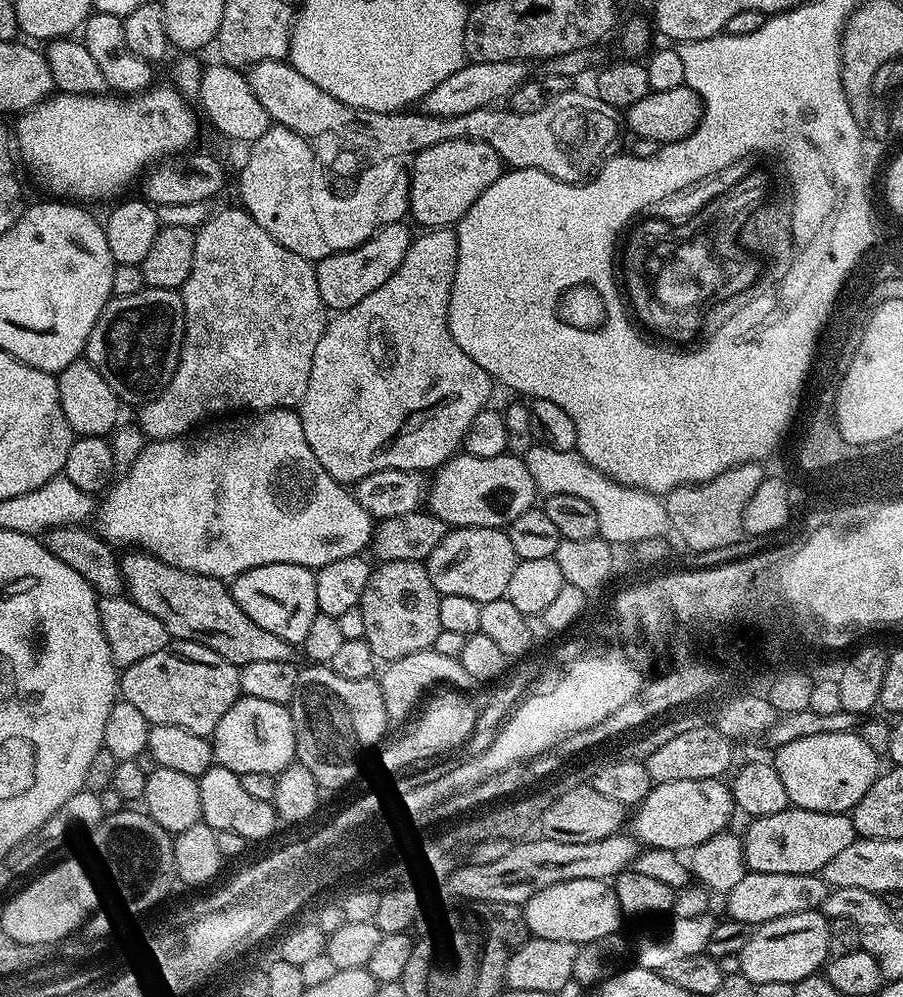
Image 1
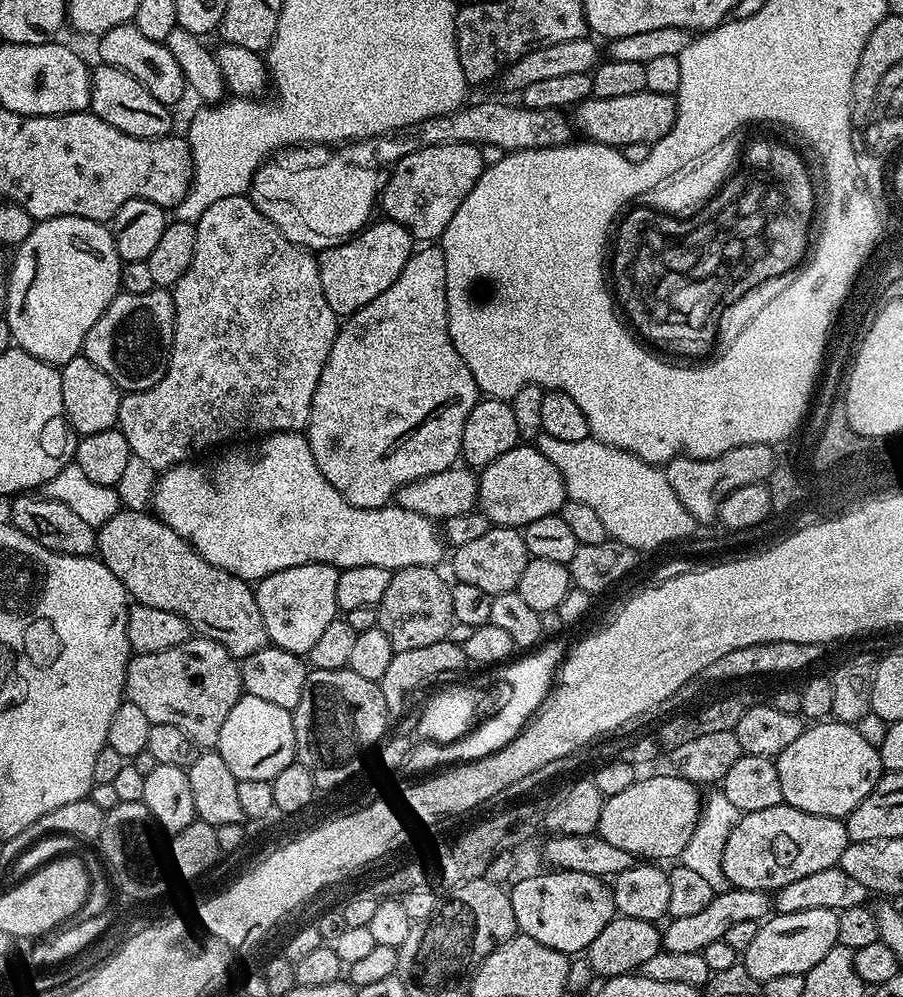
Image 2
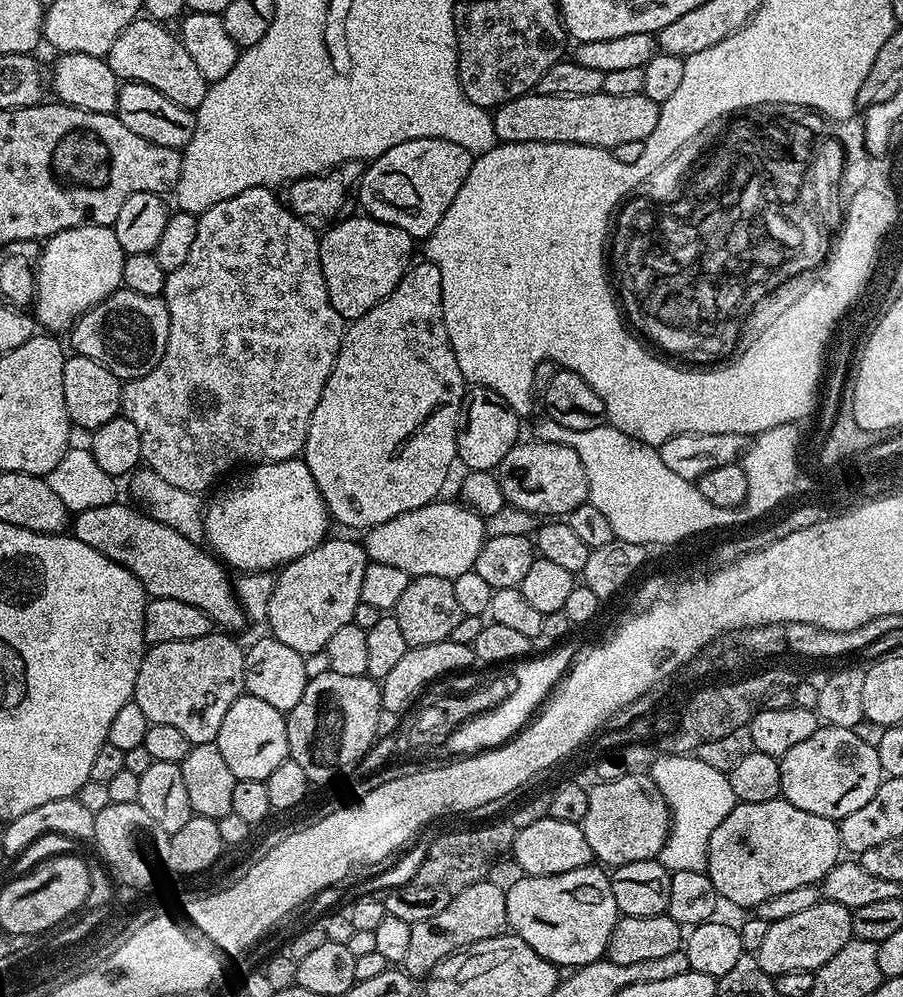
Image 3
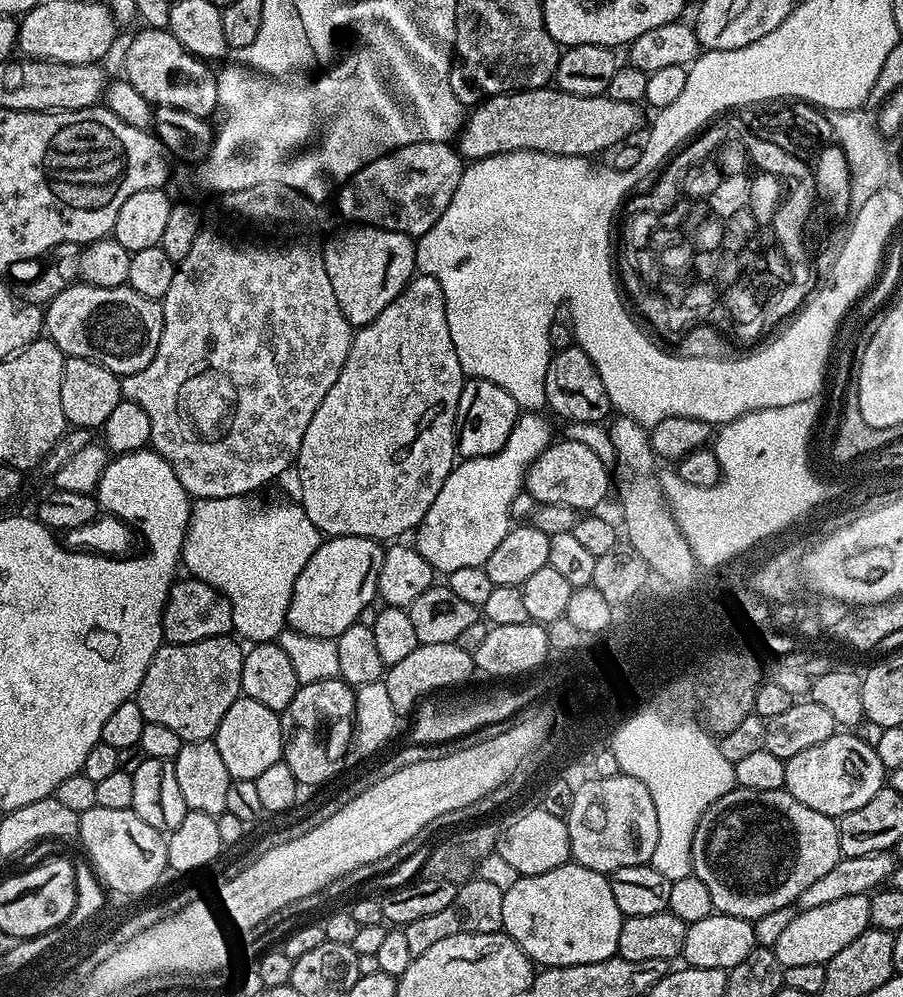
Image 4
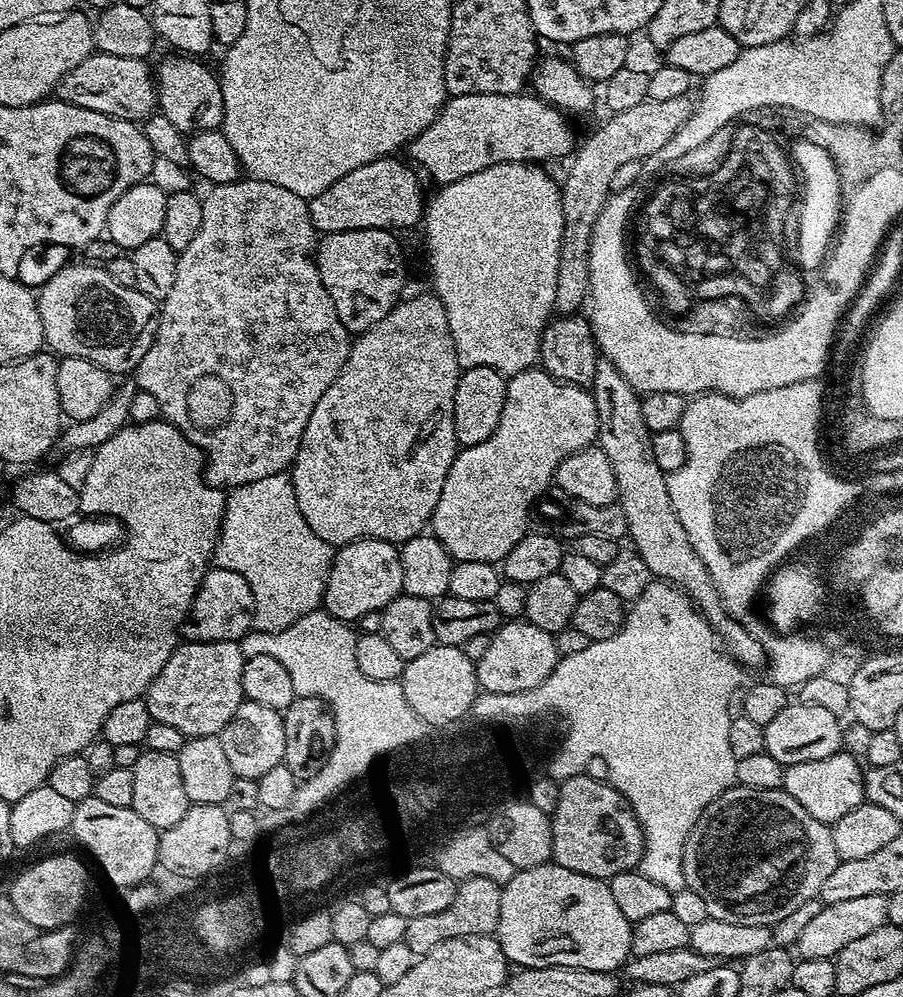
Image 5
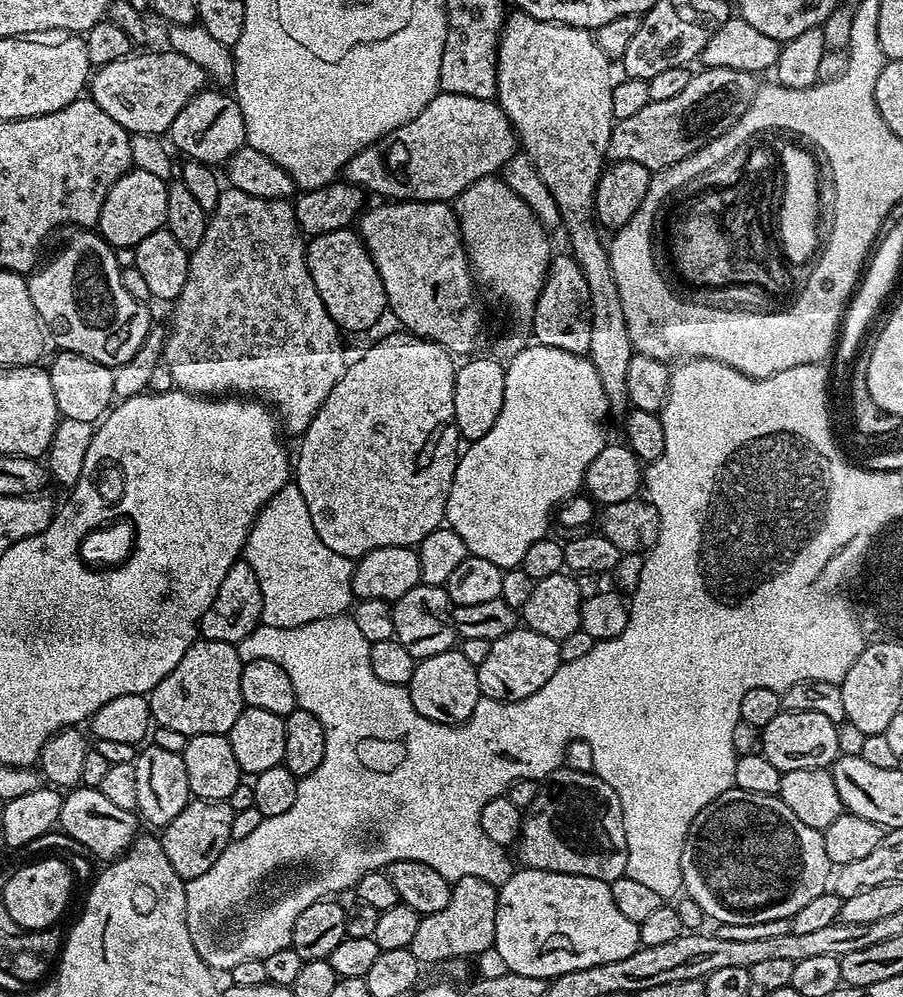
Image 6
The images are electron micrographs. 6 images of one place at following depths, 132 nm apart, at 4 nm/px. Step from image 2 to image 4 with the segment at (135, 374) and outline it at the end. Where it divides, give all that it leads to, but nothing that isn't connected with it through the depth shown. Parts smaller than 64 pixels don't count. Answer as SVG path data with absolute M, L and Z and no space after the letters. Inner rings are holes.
M75 282L62 290L44 308L44 332L47 339L55 342L58 350L64 352L65 357L73 356L98 362L98 366L106 366L106 370L121 378L138 374L146 370L146 366L150 366L150 358L154 358L158 350L158 342L162 338L163 325L163 303L160 300L143 297L129 286L103 288L101 284Z

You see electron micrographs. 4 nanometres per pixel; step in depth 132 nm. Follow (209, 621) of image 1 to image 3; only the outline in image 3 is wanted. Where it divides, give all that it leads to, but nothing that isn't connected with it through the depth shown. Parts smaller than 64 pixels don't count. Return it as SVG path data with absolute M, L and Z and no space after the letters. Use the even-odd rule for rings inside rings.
M120 503L75 513L70 524L71 535L132 571L149 597L178 598L178 602L198 606L217 629L236 634L246 624L246 617L229 569L197 541L178 534L178 530L170 530L170 526L137 510L131 503Z

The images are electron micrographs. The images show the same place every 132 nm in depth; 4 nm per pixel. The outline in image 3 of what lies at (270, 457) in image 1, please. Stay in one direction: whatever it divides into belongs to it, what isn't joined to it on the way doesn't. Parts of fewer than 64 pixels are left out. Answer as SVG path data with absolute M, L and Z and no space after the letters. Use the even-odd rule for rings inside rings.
M293 458L273 464L258 464L241 471L240 474L237 480L229 479L228 488L222 489L212 501L207 501L204 510L204 540L207 547L229 569L237 568L235 571L240 574L271 573L302 554L314 550L324 541L327 533L324 531L327 530L328 524L330 525L328 507L318 490L318 482L314 482L314 474L310 474L303 459ZM443 500L427 504L418 510L410 510L406 514L398 514L398 518L390 518L390 522L382 522L382 526L367 529L365 536L368 537L363 537L362 543L369 561L374 564L398 566L398 570L406 570L410 578L433 576L453 581L458 578L458 574L473 571L486 539L485 517L463 503L451 504L450 501Z

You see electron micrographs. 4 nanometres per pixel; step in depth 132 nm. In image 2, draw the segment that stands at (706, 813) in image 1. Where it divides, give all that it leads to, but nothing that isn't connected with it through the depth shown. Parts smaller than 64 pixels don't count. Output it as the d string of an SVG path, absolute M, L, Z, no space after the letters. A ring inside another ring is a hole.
M679 774L672 776L652 776L649 780L637 778L626 790L607 797L602 806L602 818L598 835L610 846L618 846L618 850L626 850L630 855L643 858L648 862L675 861L690 842L690 834L694 834L696 823L700 820L700 809L702 807L702 792L697 785L684 779Z

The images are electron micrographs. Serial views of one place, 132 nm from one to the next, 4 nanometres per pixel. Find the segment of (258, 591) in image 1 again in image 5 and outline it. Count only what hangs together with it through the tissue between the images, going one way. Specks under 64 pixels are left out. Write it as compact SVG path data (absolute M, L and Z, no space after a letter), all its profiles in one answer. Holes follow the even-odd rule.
M355 540L335 549L322 608L339 620L359 622L364 615L384 609L403 592L399 547L385 540Z

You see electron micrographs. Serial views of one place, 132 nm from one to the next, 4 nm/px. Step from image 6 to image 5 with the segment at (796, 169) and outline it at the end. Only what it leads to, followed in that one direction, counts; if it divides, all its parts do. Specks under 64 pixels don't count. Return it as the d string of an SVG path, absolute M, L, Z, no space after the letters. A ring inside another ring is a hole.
M799 139L793 141L791 145L790 156L793 165L798 169L802 192L804 188L796 236L798 240L796 262L803 271L814 269L817 271L823 267L823 263L827 260L842 218L841 186L835 162L822 146Z

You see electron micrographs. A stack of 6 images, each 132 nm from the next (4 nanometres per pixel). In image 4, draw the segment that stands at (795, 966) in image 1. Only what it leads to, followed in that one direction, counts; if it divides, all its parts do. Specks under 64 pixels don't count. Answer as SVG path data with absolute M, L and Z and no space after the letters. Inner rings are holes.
M850 894L850 898L837 898L835 902L829 902L823 906L814 906L814 910L797 911L794 922L790 922L790 926L786 926L785 932L778 938L774 949L778 962L783 968L790 966L810 966L811 964L828 963L830 958L834 958L834 954L838 954L838 950L850 946L850 942L854 942L854 938L858 938L858 934L862 934L870 927L870 899L865 894Z

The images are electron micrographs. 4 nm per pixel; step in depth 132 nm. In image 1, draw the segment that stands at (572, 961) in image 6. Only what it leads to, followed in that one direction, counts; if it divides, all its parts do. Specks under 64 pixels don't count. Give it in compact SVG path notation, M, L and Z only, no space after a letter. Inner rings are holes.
M576 878L574 881L562 881L538 891L522 905L524 920L533 937L554 938L574 942L577 946L594 942L594 938L615 936L621 931L620 902L615 887L608 880L594 878Z

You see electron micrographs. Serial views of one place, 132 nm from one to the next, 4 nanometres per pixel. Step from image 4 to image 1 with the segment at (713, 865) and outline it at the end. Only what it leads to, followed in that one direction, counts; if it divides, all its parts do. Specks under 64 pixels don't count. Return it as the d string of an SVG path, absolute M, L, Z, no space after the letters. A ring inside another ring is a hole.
M790 806L778 814L757 816L751 821L748 833L743 833L744 863L749 872L766 874L823 873L826 862L831 862L850 842L858 838L851 815L842 812L815 812Z

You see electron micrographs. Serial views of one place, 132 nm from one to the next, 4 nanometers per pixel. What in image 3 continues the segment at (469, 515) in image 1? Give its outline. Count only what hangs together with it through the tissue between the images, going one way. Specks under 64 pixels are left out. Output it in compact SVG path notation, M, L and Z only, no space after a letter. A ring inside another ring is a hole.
M517 442L510 450L510 454L506 454L506 458L502 458L498 469L504 499L511 507L530 510L530 514L534 514L538 518L564 518L578 506L589 503L586 470L582 468L582 458L578 458L578 454L574 454L574 450L570 450L570 446L539 442L524 443Z

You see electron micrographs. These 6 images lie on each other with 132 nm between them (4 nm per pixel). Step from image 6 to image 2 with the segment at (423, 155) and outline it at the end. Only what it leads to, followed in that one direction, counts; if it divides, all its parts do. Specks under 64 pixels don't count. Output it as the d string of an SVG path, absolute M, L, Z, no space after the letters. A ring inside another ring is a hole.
M647 90L638 94L625 94L622 98L592 96L584 103L575 105L575 112L574 128L577 133L585 132L589 141L620 149L620 128L622 136L656 136L660 140L670 134L676 117L676 97Z

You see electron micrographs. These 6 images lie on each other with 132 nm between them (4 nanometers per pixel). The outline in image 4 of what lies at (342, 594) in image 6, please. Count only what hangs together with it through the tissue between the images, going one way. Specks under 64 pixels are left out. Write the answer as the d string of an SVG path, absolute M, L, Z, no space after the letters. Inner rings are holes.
M247 495L197 499L188 514L188 529L180 555L183 567L188 567L189 577L214 586L230 602L232 632L249 645L273 643L285 631L294 582L298 582L298 574L302 574L306 562L310 562L314 550L322 543L322 533L306 518L306 510L298 502L263 504L256 499L260 498Z

